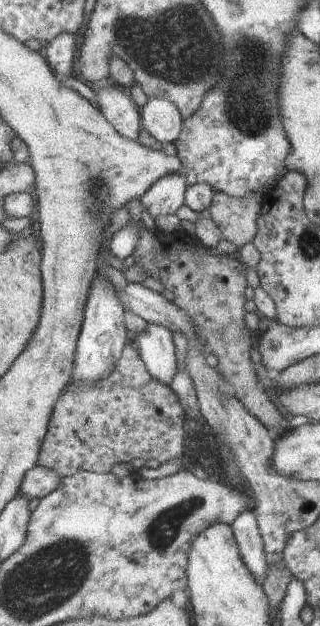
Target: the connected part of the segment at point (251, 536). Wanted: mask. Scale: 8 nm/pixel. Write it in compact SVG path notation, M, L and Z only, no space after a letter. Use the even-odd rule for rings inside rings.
M248 509L240 513L240 517L231 526L246 567L250 569L258 585L264 585L269 571L268 560L265 556L265 543L255 512Z

